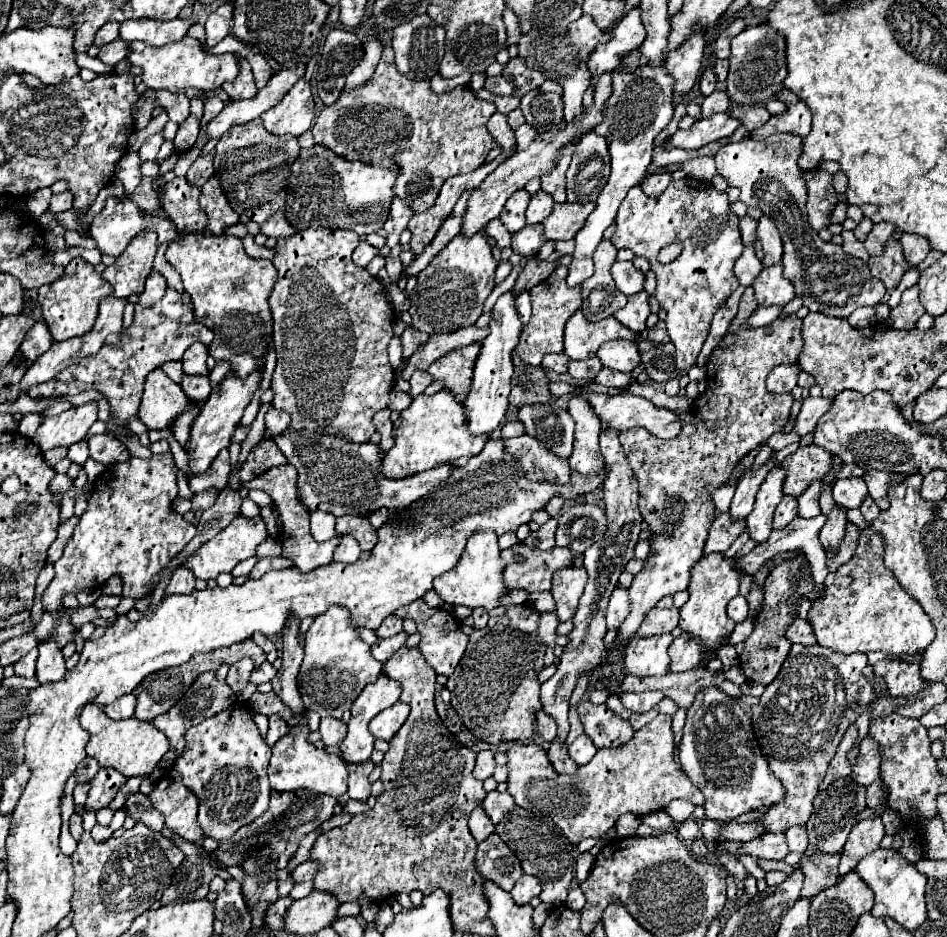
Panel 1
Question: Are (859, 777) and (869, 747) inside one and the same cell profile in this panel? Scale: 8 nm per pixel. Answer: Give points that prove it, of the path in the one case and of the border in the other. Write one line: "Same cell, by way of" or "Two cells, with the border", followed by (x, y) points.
Same cell, by way of (864, 779)

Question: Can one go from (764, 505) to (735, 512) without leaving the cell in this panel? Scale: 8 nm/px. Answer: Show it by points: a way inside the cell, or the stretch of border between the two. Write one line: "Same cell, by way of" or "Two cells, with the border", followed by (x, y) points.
Two cells, with the border (745, 520), (746, 517), (752, 512), (753, 504), (758, 489), (760, 488), (762, 481), (766, 478), (766, 473), (771, 468), (774, 468), (777, 464)

